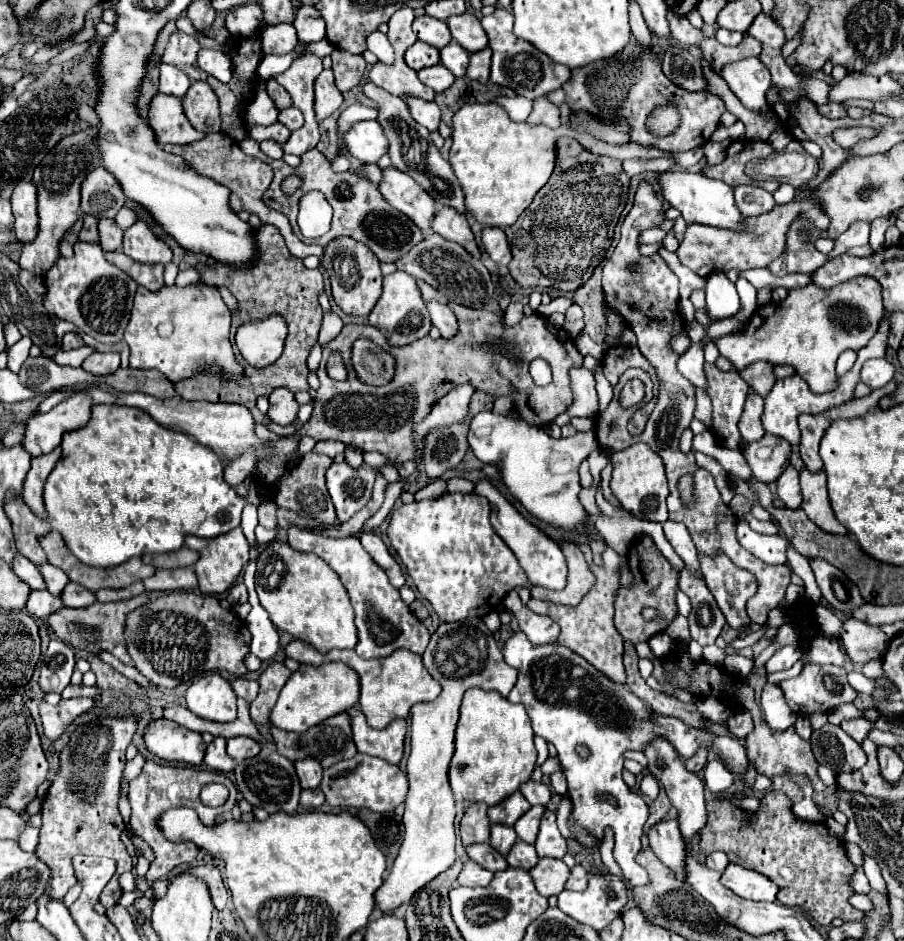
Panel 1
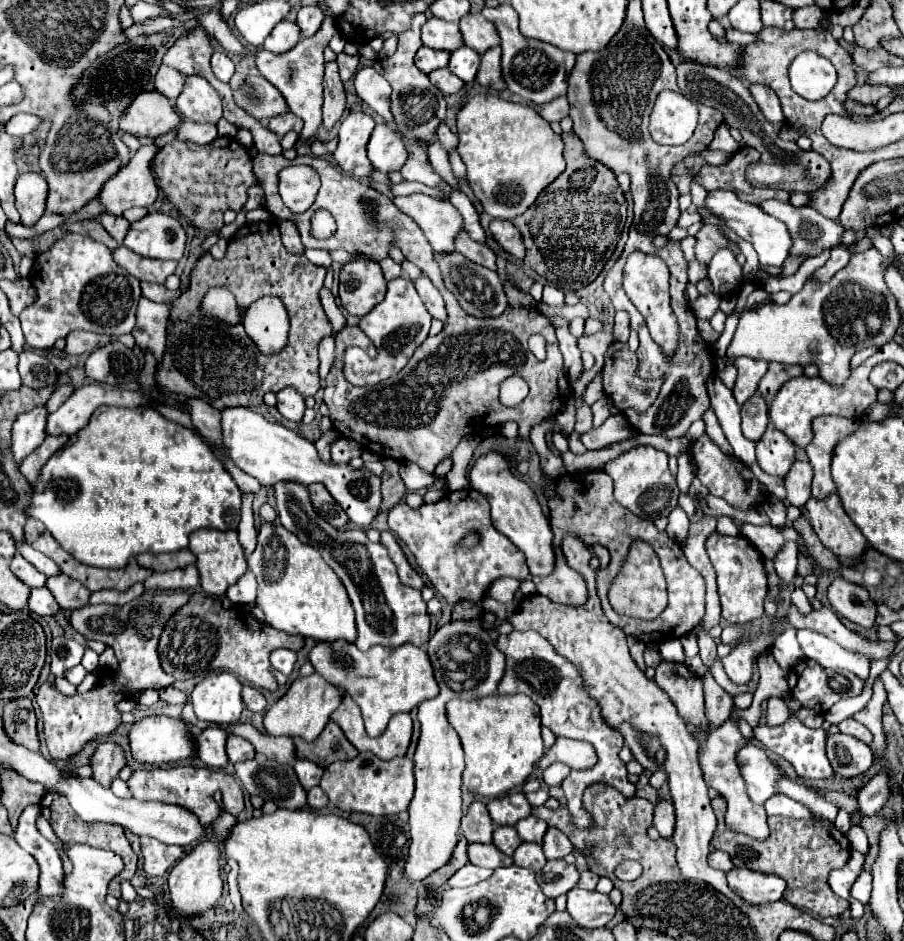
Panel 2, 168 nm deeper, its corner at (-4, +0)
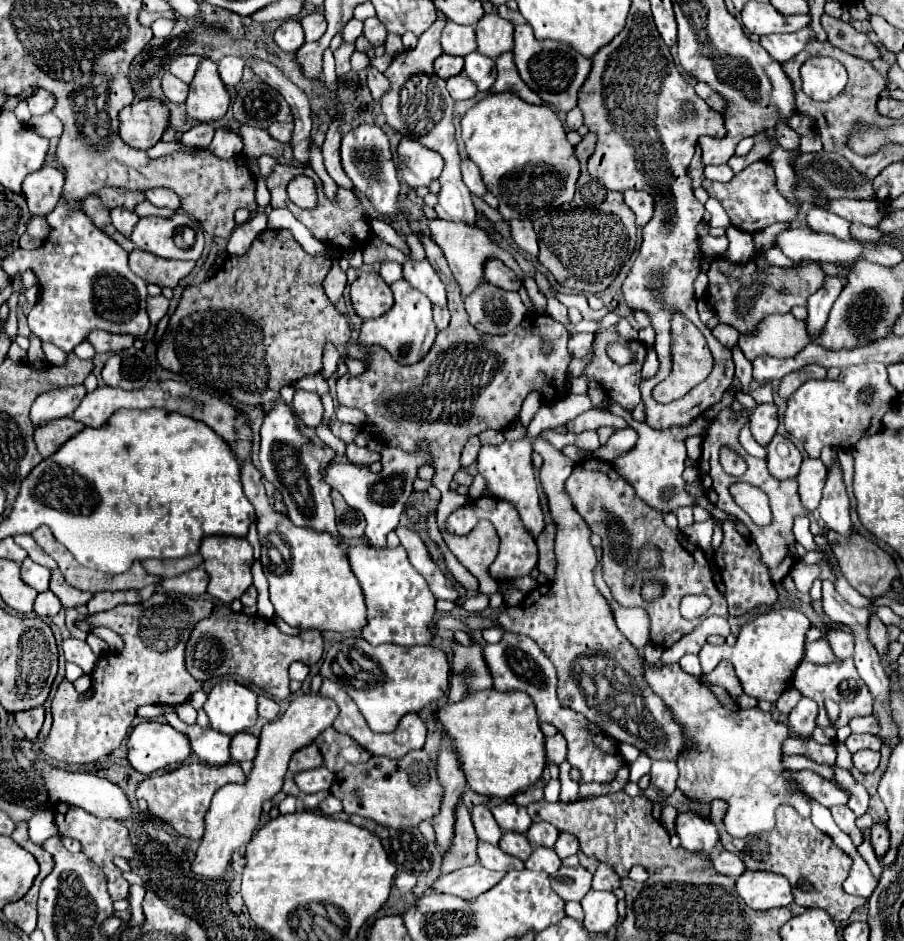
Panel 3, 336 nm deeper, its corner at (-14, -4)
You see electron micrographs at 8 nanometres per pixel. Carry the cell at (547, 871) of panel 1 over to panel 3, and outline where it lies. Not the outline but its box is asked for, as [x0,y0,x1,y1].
[550,866,592,902]

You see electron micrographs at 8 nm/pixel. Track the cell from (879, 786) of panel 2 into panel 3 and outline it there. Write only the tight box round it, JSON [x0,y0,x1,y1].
[870,826,888,858]

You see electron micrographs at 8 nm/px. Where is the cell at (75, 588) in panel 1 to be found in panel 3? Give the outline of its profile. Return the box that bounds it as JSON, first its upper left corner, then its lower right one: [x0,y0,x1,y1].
[50,570,92,608]

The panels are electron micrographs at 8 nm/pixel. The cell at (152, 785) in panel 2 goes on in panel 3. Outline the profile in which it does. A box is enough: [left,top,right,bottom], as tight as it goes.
[136,762,246,840]

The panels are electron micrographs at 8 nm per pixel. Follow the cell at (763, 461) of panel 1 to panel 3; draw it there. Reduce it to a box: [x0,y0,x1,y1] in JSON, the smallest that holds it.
[766,434,802,480]

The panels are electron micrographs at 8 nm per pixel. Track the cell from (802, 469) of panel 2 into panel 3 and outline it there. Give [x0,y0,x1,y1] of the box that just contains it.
[798,458,828,512]

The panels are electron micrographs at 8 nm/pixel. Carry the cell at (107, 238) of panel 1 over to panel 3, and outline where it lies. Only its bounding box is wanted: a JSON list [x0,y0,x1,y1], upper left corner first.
[110,208,140,236]

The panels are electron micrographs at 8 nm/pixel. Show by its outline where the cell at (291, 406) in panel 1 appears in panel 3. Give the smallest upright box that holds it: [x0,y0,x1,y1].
[294,390,322,428]

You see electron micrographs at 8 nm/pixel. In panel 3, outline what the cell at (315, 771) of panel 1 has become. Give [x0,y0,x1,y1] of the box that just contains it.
[294,766,334,794]

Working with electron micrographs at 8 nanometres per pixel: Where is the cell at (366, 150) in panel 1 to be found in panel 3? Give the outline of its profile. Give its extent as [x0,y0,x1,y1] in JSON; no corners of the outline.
[396,138,442,188]

